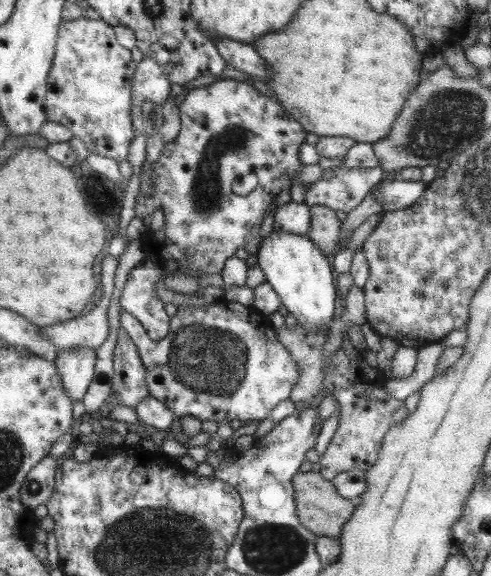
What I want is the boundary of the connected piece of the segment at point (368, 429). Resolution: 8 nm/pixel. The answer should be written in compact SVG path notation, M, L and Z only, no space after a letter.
M295 324L286 328L285 325L277 328L277 337L281 345L285 346L289 356L297 365L297 385L292 388L289 399L296 406L307 406L315 396L331 395L337 402L336 412L339 413L337 429L331 436L330 442L319 458L321 469L320 477L329 482L337 474L356 468L367 472L376 462L377 452L381 447L381 440L389 428L400 423L409 415L403 401L397 401L388 396L381 378L375 367L364 363L362 356L357 356L355 361L350 361L343 349L337 349L327 365L327 371L323 373L323 366L327 363L321 350L327 342L328 327L323 326L317 330L305 329L302 325Z

